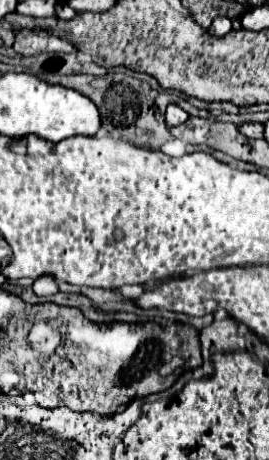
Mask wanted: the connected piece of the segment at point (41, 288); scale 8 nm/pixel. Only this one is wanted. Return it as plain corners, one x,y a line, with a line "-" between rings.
37,278
33,282
33,292
37,296
51,296
51,294
57,294
59,288
57,288
57,282
53,278

